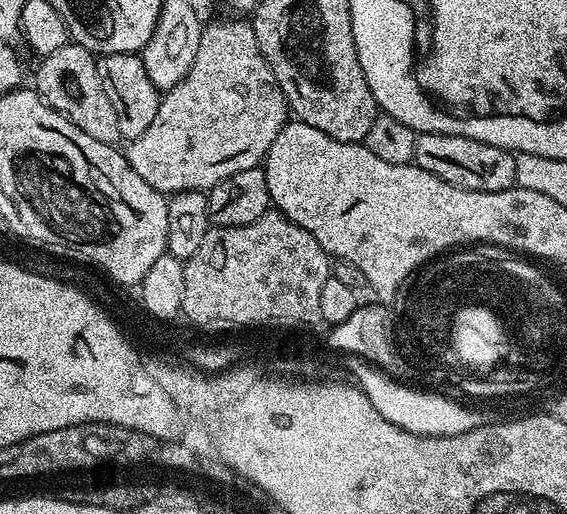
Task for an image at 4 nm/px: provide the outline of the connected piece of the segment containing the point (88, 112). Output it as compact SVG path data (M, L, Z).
M67 43L60 51L52 51L41 58L38 74L33 84L36 92L60 115L64 115L84 135L92 135L92 139L100 139L100 143L117 146L122 141L120 135L120 119L116 119L116 107L112 107L112 99L108 99L108 91L104 91L104 83L100 83L100 71L95 54L84 47Z

